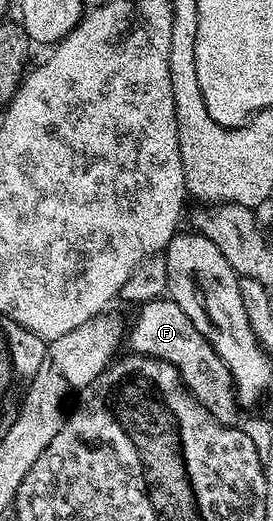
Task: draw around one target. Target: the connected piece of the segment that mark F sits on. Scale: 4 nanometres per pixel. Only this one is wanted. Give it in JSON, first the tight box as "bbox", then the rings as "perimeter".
{"bbox":[128,298,240,427],"perimeter":[[[170,298],[153,299],[151,303],[143,303],[137,308],[138,316],[134,324],[128,327],[128,347],[135,355],[151,355],[154,359],[166,361],[180,373],[182,384],[193,395],[204,409],[220,425],[233,427],[239,422],[240,408],[234,395],[234,382],[228,373],[228,365],[220,361],[216,349],[208,345],[208,341],[188,321],[184,309],[176,305]]]}

